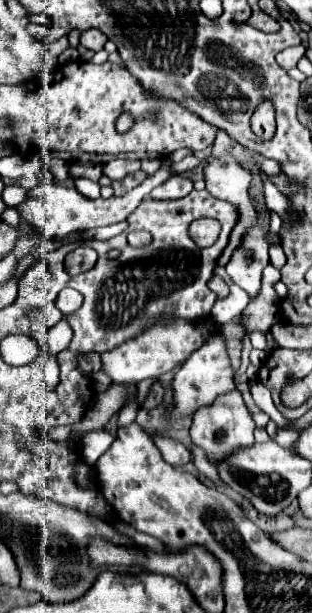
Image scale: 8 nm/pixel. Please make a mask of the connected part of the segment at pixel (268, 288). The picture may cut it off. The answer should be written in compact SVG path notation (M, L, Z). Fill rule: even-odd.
M267 265L263 269L263 289L261 293L245 307L245 329L247 331L263 331L267 333L273 323L277 323L279 315L279 297L273 291L273 283L279 281L279 271L273 265Z

